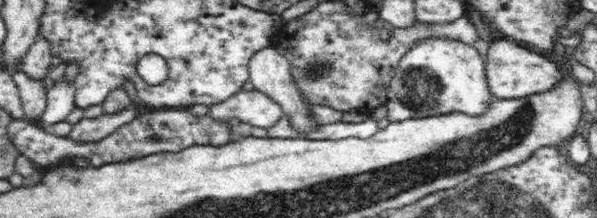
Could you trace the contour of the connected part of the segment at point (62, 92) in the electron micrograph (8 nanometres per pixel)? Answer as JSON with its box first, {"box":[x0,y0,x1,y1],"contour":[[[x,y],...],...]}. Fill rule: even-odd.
{"box":[39,78,76,129],"contour":[[[63,78],[46,91],[46,109],[39,120],[46,129],[52,124],[65,121],[69,112],[76,107],[74,95],[75,86]]]}

